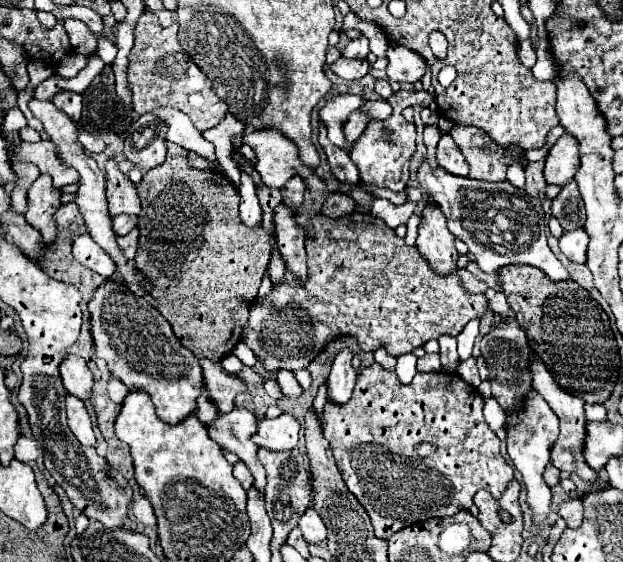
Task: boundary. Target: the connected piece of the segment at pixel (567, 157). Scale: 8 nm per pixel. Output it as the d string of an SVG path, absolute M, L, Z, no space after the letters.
M563 134L553 148L549 150L547 162L545 162L545 180L547 184L565 186L573 180L579 166L579 154L577 154L577 140L571 138L571 134Z

